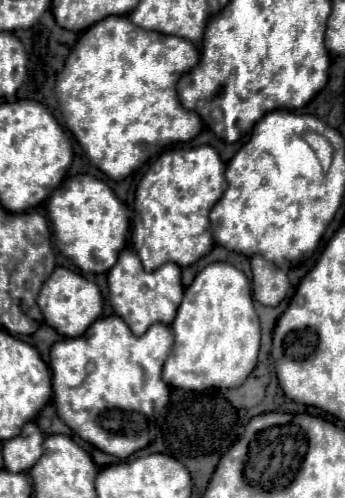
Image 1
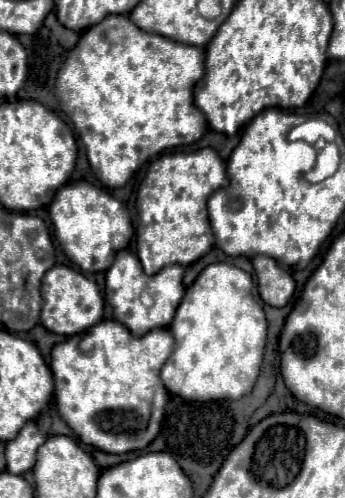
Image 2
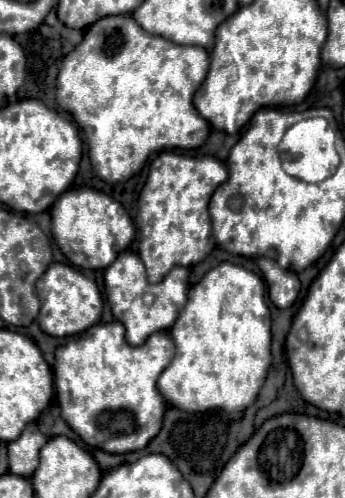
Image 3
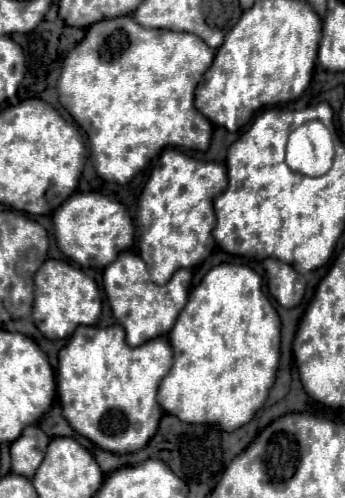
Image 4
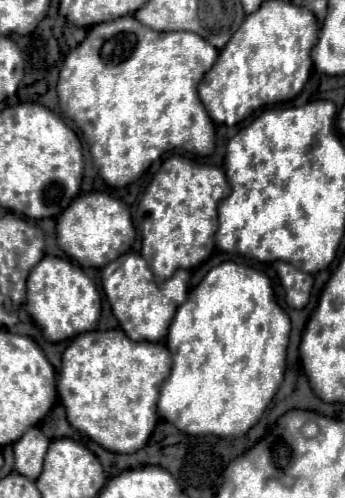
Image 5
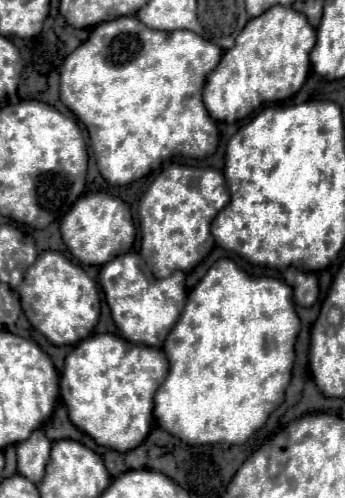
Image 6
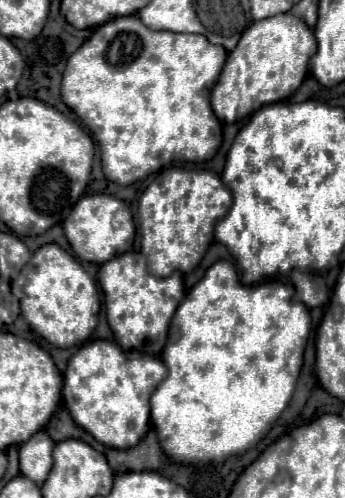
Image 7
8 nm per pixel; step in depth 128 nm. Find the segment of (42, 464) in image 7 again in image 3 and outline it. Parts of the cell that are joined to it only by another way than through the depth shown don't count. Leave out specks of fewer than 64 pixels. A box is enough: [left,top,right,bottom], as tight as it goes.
[8,424,48,478]

